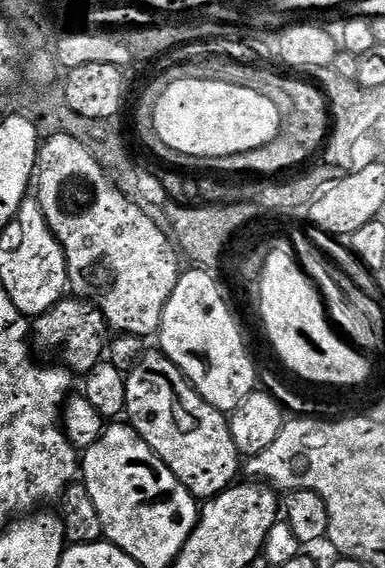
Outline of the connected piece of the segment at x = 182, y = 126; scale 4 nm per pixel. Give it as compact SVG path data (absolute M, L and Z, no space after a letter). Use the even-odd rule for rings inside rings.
M189 78L174 82L156 99L153 110L155 135L171 150L201 158L229 157L238 152L257 150L281 128L277 106L254 86L235 86L229 82Z

